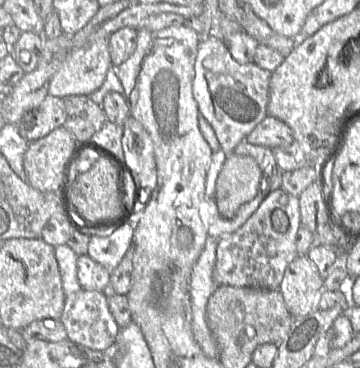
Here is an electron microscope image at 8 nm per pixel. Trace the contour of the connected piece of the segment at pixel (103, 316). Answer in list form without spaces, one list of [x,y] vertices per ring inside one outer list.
[[[80,289],[65,297],[60,320],[64,324],[69,340],[92,350],[111,352],[120,327],[108,306],[108,292]]]

